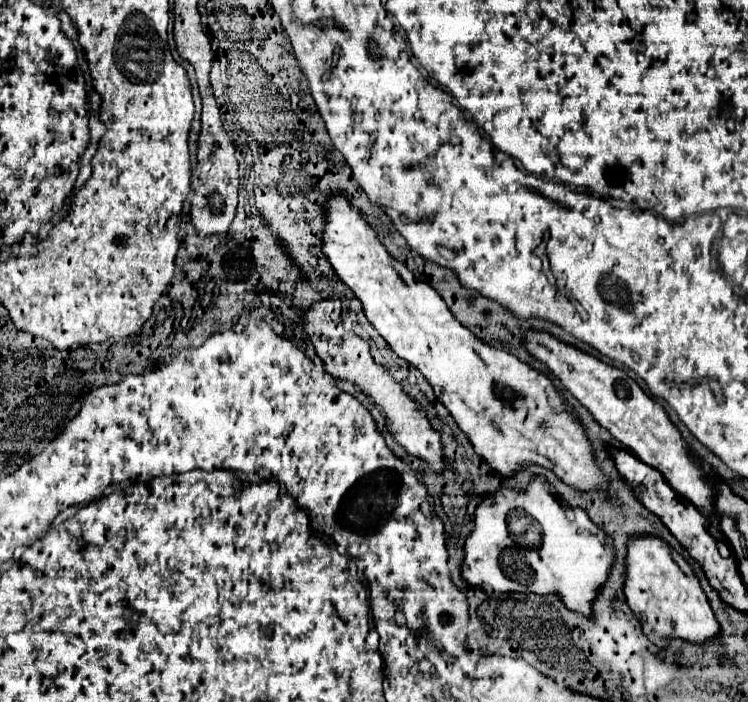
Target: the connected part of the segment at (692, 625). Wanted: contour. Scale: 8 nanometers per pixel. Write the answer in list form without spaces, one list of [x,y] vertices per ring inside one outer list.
[[[632,535],[626,545],[626,603],[642,623],[644,635],[664,647],[672,637],[704,643],[718,633],[718,621],[690,565],[654,535]]]

